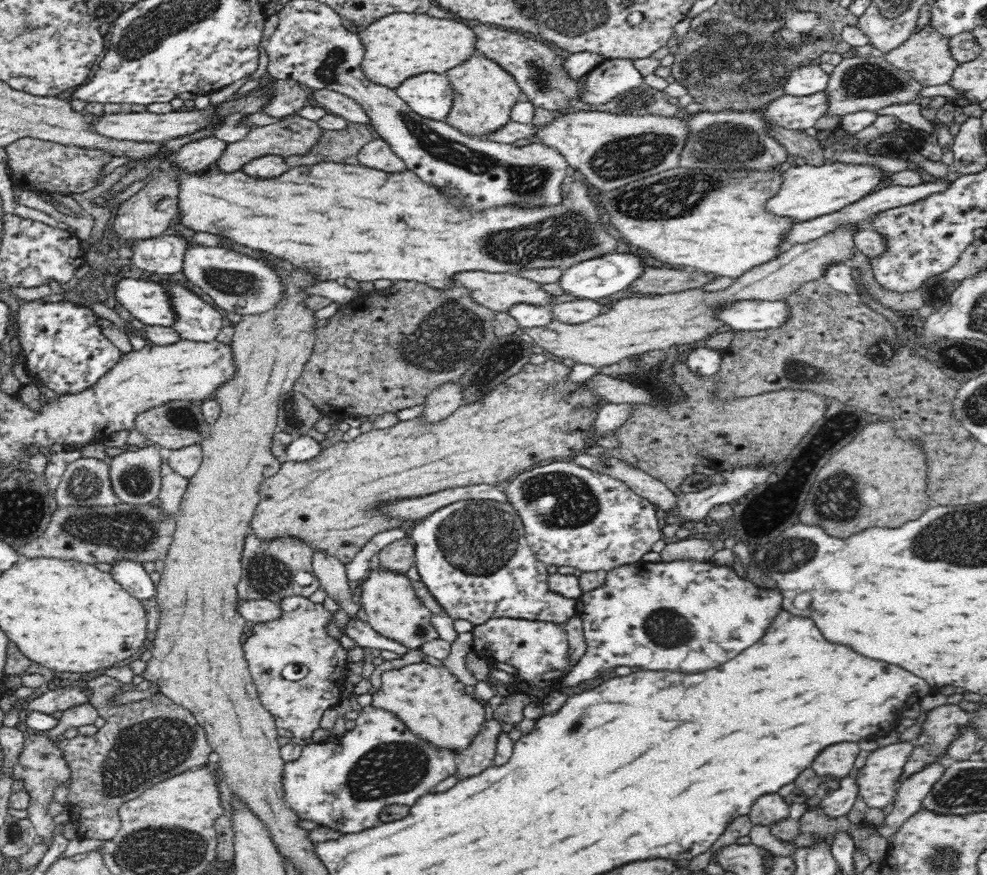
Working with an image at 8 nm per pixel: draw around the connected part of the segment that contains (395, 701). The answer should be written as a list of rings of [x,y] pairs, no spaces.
[[[412,663],[398,670],[386,670],[381,674],[381,686],[372,694],[372,705],[394,711],[406,722],[414,733],[433,742],[434,745],[450,747],[458,752],[466,748],[472,739],[480,732],[482,724],[487,720],[486,710],[480,703],[480,699],[474,699],[466,692],[464,685],[458,676],[443,666],[433,666],[428,663]]]

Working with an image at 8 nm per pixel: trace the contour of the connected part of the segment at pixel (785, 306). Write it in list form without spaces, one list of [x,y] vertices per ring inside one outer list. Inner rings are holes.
[[[761,300],[734,302],[720,314],[726,321],[726,326],[732,331],[778,329],[792,316],[793,310],[788,301]]]

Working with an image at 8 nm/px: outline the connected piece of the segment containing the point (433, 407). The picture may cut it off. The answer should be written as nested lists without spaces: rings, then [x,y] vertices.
[[[460,382],[441,384],[426,400],[422,417],[426,418],[426,421],[438,422],[454,414],[465,404],[464,394],[464,385]]]

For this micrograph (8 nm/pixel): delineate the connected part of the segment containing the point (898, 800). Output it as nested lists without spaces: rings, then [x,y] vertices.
[[[940,761],[926,765],[920,772],[915,772],[902,782],[897,797],[894,798],[892,811],[884,822],[884,826],[877,828],[885,837],[891,839],[893,834],[904,825],[904,822],[917,814],[922,808],[922,801],[935,782],[940,780],[946,772],[946,766]]]

